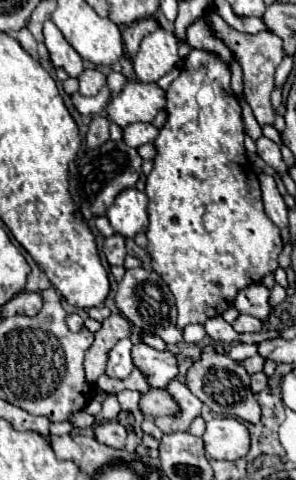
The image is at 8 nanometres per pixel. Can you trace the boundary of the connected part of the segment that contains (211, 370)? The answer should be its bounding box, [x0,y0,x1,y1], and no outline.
[186,343,262,423]

